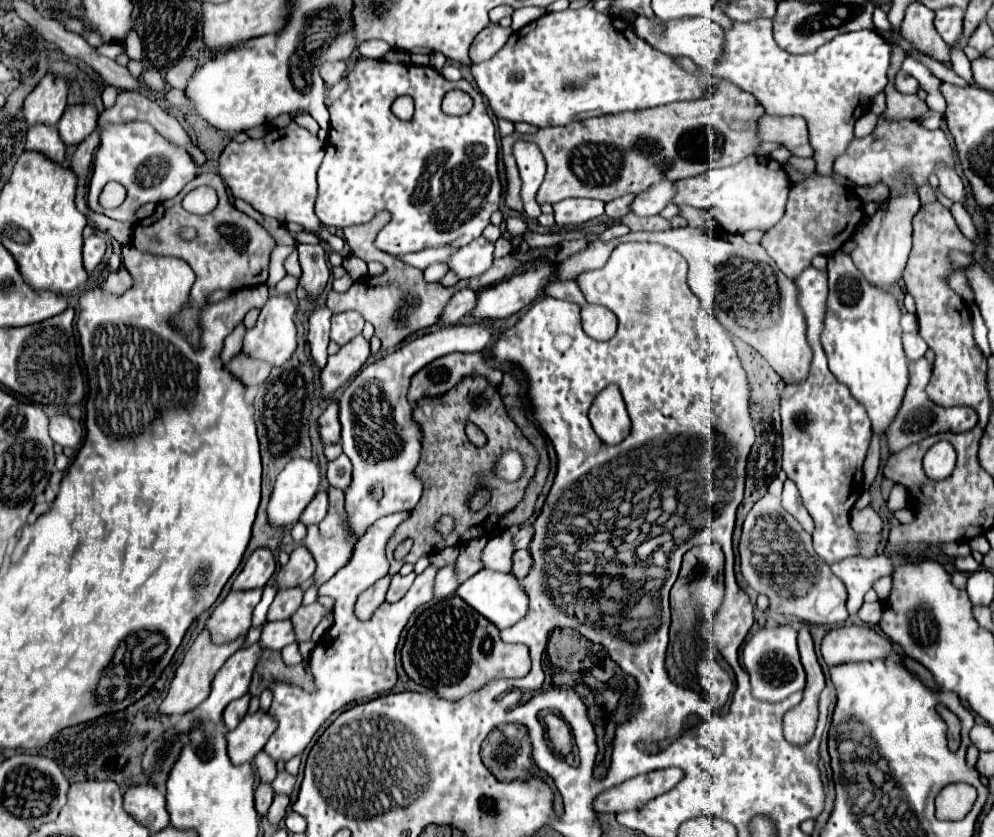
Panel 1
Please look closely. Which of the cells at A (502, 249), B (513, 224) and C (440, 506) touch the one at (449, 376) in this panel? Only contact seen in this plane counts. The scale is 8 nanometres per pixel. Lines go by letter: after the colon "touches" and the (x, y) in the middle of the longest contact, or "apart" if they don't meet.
A: apart
B: apart
C: touches (456, 385)

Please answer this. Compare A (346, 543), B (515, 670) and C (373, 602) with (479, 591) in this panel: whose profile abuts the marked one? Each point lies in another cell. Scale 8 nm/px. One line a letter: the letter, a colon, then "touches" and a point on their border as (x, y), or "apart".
A: apart
B: touches (477, 611)
C: apart

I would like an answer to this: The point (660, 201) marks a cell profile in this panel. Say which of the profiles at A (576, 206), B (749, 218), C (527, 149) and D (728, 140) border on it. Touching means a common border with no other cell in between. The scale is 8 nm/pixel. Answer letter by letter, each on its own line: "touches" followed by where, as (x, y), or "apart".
A: apart
B: touches (676, 191)
C: apart
D: touches (652, 184)

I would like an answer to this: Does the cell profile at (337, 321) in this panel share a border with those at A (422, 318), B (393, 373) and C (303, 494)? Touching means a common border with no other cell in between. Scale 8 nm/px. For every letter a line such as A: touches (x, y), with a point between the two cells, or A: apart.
A: touches (352, 310)
B: apart
C: apart

